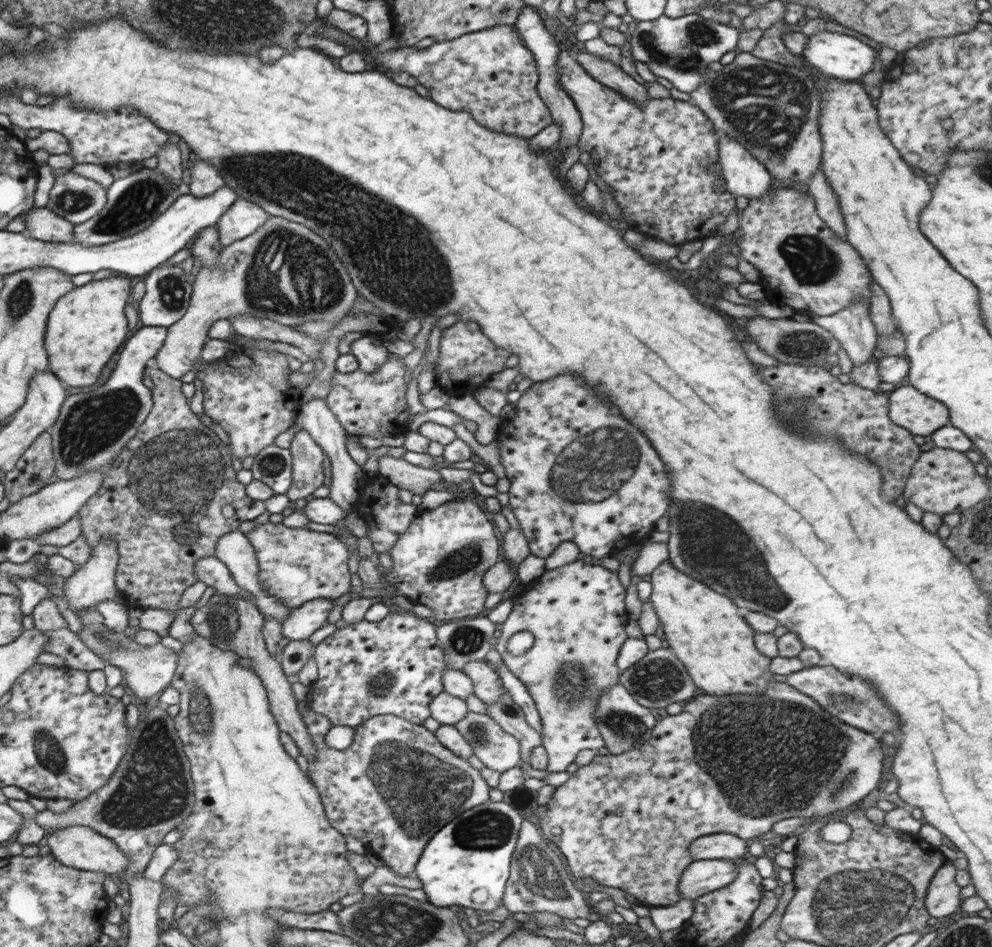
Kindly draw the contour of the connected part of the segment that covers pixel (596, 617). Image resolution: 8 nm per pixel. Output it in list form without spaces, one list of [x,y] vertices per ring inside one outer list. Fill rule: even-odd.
[[[581,557],[560,568],[547,570],[542,576],[527,584],[525,591],[518,595],[511,594],[512,612],[502,624],[502,630],[494,639],[494,644],[510,673],[526,685],[530,697],[535,700],[543,724],[541,746],[549,757],[549,772],[566,770],[575,762],[582,750],[591,749],[598,752],[605,746],[605,740],[594,724],[593,713],[600,695],[606,689],[614,687],[621,676],[622,671],[618,668],[617,659],[623,643],[628,638],[626,624],[630,620],[625,607],[627,586],[626,580],[619,573],[610,571],[602,565],[593,565]],[[522,630],[532,633],[534,645],[524,655],[510,655],[508,640]]]

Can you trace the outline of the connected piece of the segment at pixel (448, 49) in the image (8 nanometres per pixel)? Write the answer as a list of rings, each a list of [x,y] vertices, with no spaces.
[[[496,25],[478,32],[463,34],[454,40],[432,42],[426,48],[416,46],[397,47],[376,58],[390,71],[410,73],[417,84],[428,89],[430,100],[448,110],[471,112],[472,116],[488,130],[498,134],[510,134],[530,139],[553,122],[549,108],[537,91],[539,76],[532,52],[525,47],[517,30],[512,25]]]

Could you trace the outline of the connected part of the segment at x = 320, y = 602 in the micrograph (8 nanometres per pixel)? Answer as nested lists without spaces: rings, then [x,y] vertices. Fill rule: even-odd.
[[[314,599],[292,609],[282,621],[282,636],[294,640],[307,640],[319,628],[326,625],[334,608],[334,599]]]

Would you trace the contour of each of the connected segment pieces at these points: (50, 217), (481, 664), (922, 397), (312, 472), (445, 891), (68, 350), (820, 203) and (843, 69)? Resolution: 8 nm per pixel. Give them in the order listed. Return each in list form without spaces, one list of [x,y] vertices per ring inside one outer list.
[[[48,208],[26,211],[26,231],[29,236],[44,242],[74,242],[74,225]]]
[[[485,660],[468,662],[462,671],[472,680],[474,695],[484,703],[496,702],[504,694],[505,688],[497,669]]]
[[[902,383],[888,395],[889,417],[892,422],[906,428],[913,435],[930,436],[934,431],[950,424],[946,406],[913,386]]]
[[[299,431],[293,436],[289,451],[292,455],[292,484],[286,491],[290,501],[302,500],[321,486],[324,480],[324,458],[321,446],[309,432]]]
[[[508,799],[500,802],[488,800],[454,816],[438,834],[434,834],[434,838],[424,847],[422,858],[415,866],[416,877],[424,882],[428,902],[442,908],[473,908],[477,912],[484,910],[486,913],[496,910],[502,904],[505,884],[510,874],[511,856],[517,845],[522,821],[518,809]]]
[[[112,276],[106,280],[94,280],[74,288],[57,301],[49,314],[48,347],[50,370],[66,385],[92,386],[98,380],[104,366],[118,352],[128,336],[128,320],[124,308],[130,296],[130,280],[124,276]]]
[[[819,166],[814,177],[809,180],[806,191],[814,198],[817,213],[825,220],[825,223],[839,236],[839,239],[847,242],[847,232],[840,211],[840,203],[826,180],[822,166]]]
[[[824,30],[809,37],[801,56],[820,74],[846,81],[861,79],[862,76],[868,74],[873,69],[876,51],[855,37]]]

